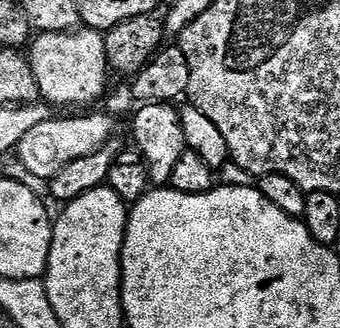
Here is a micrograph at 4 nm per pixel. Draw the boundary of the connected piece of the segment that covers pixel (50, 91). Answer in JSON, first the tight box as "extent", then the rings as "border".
{"extent":[29,27,109,107],"border":[[[79,27],[70,33],[43,31],[30,42],[30,49],[29,60],[33,67],[33,75],[37,75],[39,95],[46,104],[52,107],[91,107],[94,106],[91,104],[106,91],[109,70],[105,59],[103,33],[100,30]]]}

